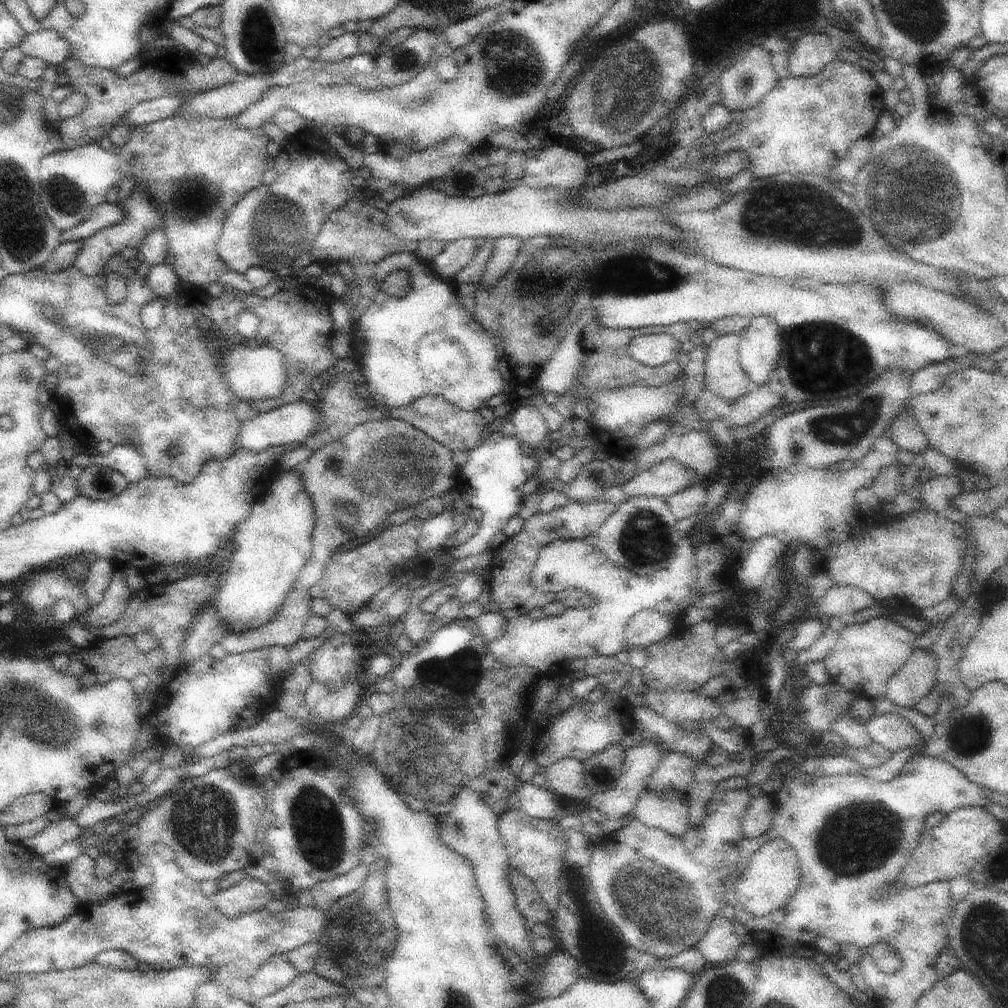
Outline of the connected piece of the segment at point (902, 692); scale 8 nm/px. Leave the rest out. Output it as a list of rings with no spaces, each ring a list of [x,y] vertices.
[[[915,648],[907,664],[889,680],[885,698],[897,706],[915,708],[919,700],[931,694],[937,684],[937,654],[929,650]]]

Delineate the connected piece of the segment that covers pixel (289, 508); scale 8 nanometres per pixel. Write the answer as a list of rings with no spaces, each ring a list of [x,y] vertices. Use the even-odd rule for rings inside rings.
[[[295,468],[281,472],[269,482],[263,498],[255,502],[249,518],[233,528],[231,566],[213,596],[219,616],[233,632],[259,630],[277,614],[307,564],[313,528],[315,504],[303,486],[301,474]]]

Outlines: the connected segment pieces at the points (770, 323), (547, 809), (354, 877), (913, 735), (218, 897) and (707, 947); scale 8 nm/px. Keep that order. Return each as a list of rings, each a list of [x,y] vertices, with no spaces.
[[[773,316],[753,318],[745,328],[745,332],[741,334],[741,342],[739,342],[739,362],[747,372],[747,376],[753,380],[753,388],[771,384],[771,376],[775,374],[779,356],[781,356],[781,328],[777,320],[773,320]]]
[[[527,782],[527,784],[521,784],[515,794],[519,800],[521,812],[529,814],[535,820],[555,820],[553,816],[561,802],[553,792]]]
[[[361,862],[357,868],[353,868],[351,872],[343,874],[343,876],[337,876],[331,882],[315,884],[315,888],[311,890],[313,908],[327,912],[333,902],[337,902],[337,900],[353,894],[357,888],[361,888],[363,882],[367,880],[367,876],[369,876],[369,866]]]
[[[883,714],[883,716],[871,716],[871,720],[865,726],[867,736],[873,740],[873,744],[881,744],[883,748],[891,750],[893,754],[901,748],[909,748],[915,744],[921,744],[919,734],[909,724],[909,720],[897,716],[897,714]]]
[[[247,876],[243,882],[227,888],[227,890],[219,890],[213,896],[213,904],[215,904],[215,908],[219,908],[219,912],[225,918],[237,920],[243,914],[261,912],[271,898],[275,898],[275,896],[267,890],[267,886],[263,882],[257,882]]]
[[[715,916],[711,928],[705,932],[705,936],[699,940],[697,950],[709,960],[709,964],[727,964],[733,962],[741,948],[739,936],[733,932],[733,926],[727,918]]]

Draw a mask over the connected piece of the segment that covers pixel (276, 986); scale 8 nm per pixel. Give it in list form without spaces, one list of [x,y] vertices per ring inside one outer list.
[[[285,954],[281,956],[271,956],[259,970],[257,974],[249,980],[249,990],[253,996],[269,996],[285,986],[289,986],[297,978],[295,968],[287,960]]]

